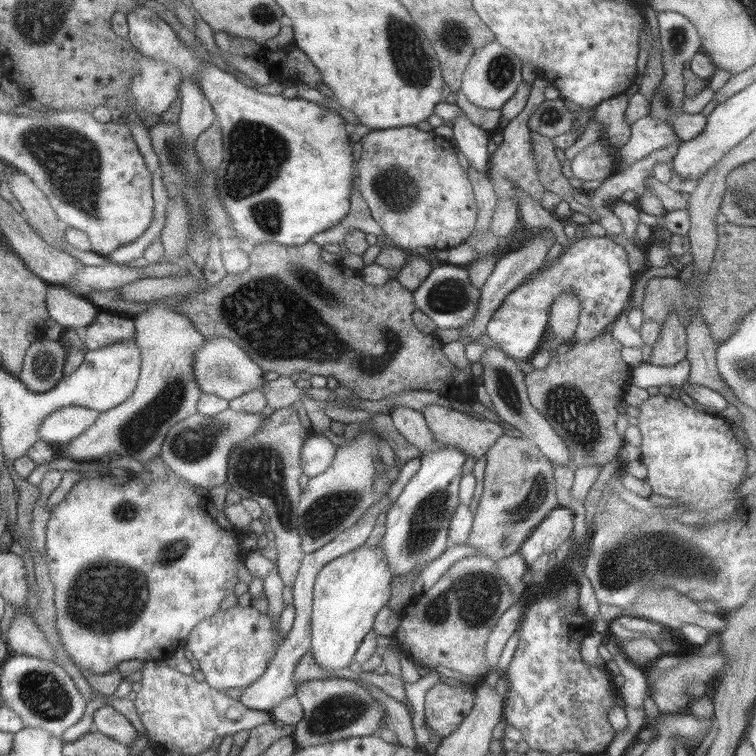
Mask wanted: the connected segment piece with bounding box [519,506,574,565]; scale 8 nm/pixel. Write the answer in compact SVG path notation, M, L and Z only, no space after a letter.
M561 506L552 510L520 547L519 553L524 560L531 565L543 554L557 551L573 534L572 520L572 510Z

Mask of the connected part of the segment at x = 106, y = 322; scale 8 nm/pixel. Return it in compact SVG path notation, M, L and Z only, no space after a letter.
M102 310L94 322L87 326L83 343L89 350L96 350L115 342L134 341L135 336L134 319L110 315Z

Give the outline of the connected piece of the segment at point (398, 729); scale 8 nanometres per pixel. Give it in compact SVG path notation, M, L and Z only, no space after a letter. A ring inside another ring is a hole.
M365 682L365 686L367 686L367 689L374 698L377 698L385 705L389 718L386 727L396 733L399 744L408 748L413 748L414 750L420 748L414 735L414 729L412 729L412 717L408 709L406 709L406 705L388 696L382 689L372 683Z

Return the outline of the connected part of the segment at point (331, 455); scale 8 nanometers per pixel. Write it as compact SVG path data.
M313 434L301 450L302 468L308 476L322 474L335 459L337 448L326 436Z

